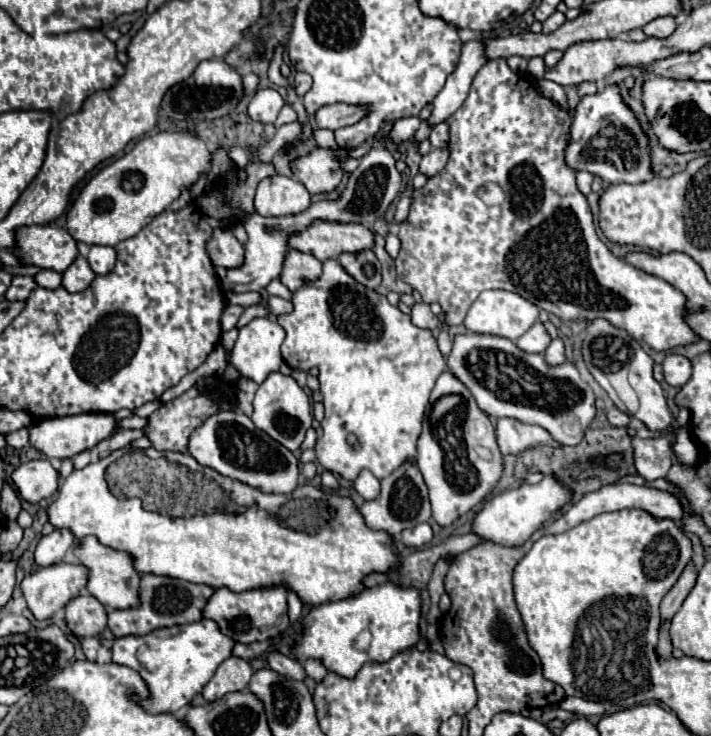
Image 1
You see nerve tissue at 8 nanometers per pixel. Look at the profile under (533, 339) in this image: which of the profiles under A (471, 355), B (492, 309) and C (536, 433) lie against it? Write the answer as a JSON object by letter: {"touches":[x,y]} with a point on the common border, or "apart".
{"A":{"touches":[525,350]},"B":{"touches":[526,330]},"C":"apart"}

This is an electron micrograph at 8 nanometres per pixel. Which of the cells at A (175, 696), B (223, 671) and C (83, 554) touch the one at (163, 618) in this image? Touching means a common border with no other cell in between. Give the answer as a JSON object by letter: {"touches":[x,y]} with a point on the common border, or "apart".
{"A":{"touches":[157,628]},"B":"apart","C":{"touches":[137,598]}}

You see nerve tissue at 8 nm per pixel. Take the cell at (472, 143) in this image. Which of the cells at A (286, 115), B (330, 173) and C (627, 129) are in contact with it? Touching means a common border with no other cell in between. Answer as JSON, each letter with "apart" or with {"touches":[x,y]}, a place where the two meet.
{"A":"apart","B":"apart","C":{"touches":[566,144]}}

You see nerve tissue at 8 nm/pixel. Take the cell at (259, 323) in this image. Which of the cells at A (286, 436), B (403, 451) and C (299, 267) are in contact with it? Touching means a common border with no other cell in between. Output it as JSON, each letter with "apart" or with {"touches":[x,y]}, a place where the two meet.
{"A":{"touches":[269,374]},"B":{"touches":[283,339]},"C":"apart"}

